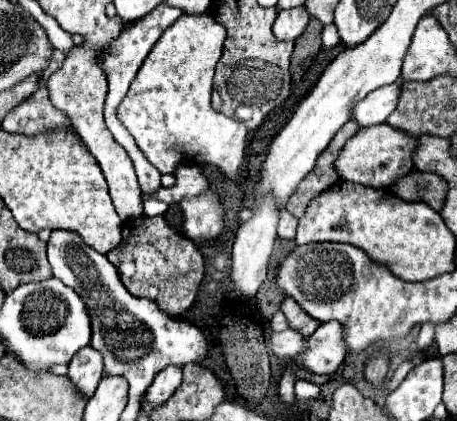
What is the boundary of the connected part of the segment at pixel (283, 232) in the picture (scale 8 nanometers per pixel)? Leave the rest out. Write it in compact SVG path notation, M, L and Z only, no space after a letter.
M286 209L280 211L280 223L278 223L278 237L292 241L296 237L296 223L298 219L292 217Z

